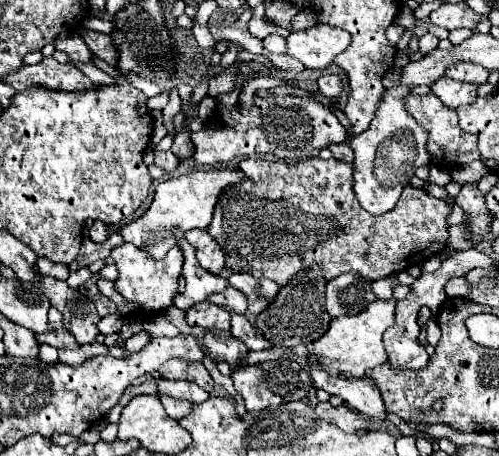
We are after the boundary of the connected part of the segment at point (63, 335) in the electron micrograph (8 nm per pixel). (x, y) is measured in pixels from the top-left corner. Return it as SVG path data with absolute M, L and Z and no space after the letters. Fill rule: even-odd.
M51 306L49 314L51 314L51 328L53 328L53 332L49 332L49 334L39 334L37 340L39 340L39 342L47 342L47 344L51 344L51 346L55 346L55 348L59 348L59 350L61 350L61 348L77 350L79 344L77 344L77 340L69 334L69 330L65 330L61 313L57 312L57 309Z

